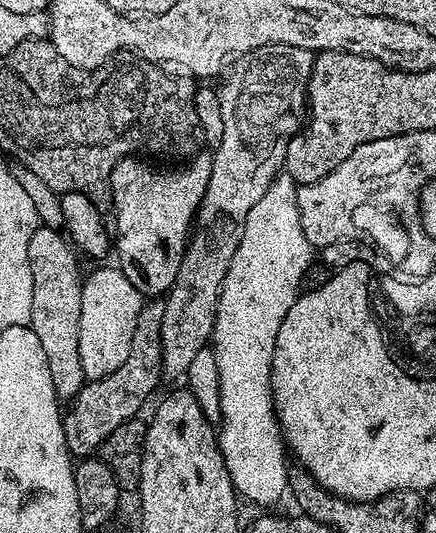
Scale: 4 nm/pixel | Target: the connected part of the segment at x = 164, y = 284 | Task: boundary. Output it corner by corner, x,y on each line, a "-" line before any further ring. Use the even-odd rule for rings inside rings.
201,153
191,156
190,162
181,171
155,171
152,167
147,167
144,163
139,163
139,158
129,157
123,159
114,169
112,174
112,209
114,212
114,220
116,219
116,227
114,223
115,239
114,239
114,259
118,264
120,272
130,281
130,285
134,285
140,290
141,295
145,297
164,297
172,290
178,277
178,269
184,260
184,253
188,249
188,241
190,232
194,227
194,220
200,210
201,203
204,202
204,194
210,185
210,173
212,172
212,155
208,153

